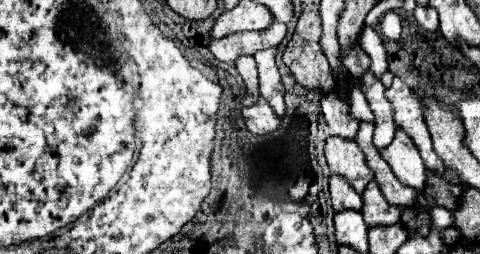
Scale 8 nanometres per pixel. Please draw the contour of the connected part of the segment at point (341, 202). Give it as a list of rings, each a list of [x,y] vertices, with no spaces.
[[[331,176],[329,192],[331,192],[331,202],[335,212],[343,212],[343,210],[361,212],[361,196],[341,176]]]

